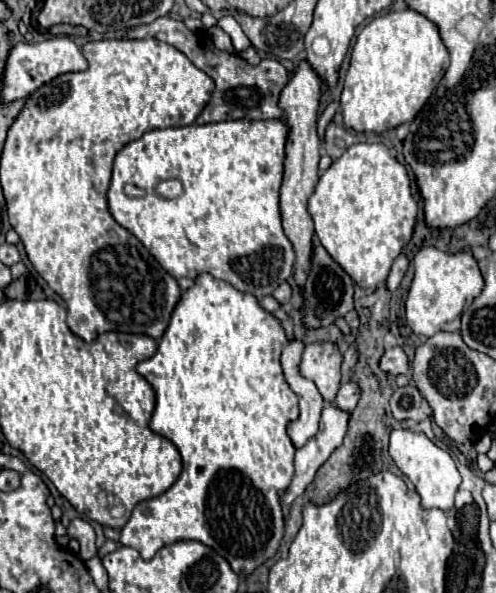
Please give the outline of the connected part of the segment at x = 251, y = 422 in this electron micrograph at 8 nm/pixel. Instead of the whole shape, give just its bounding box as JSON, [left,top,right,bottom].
[120,274,298,576]

